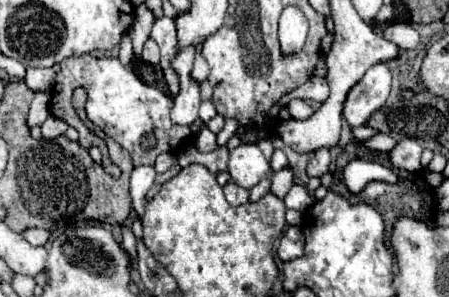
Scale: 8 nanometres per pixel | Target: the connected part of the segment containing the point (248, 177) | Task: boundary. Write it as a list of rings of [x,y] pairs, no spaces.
[[[240,144],[230,152],[228,172],[238,186],[250,190],[270,174],[270,164],[256,144]]]

